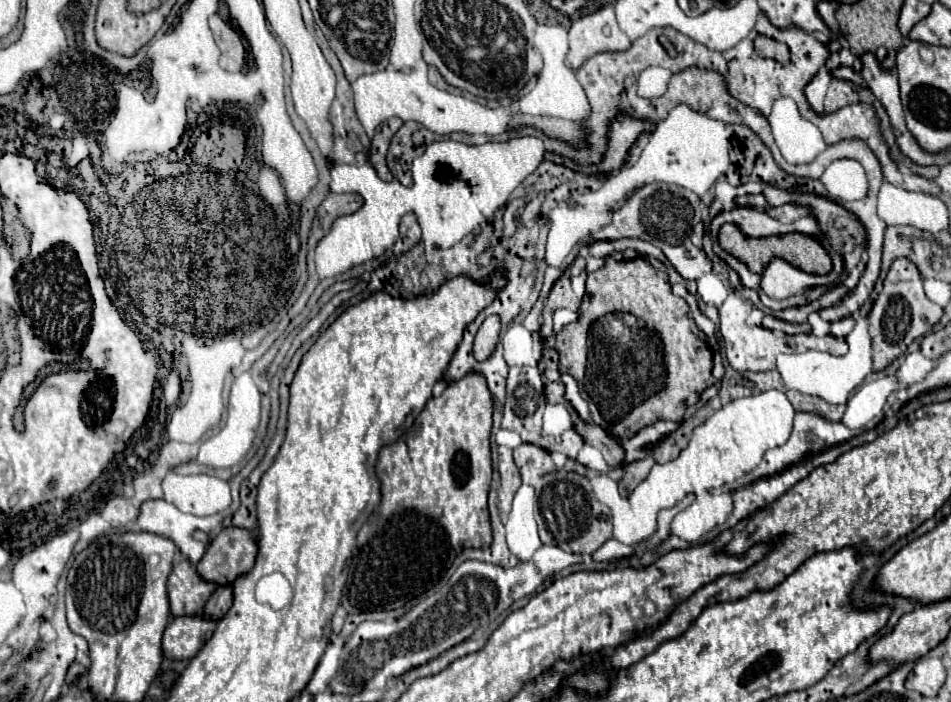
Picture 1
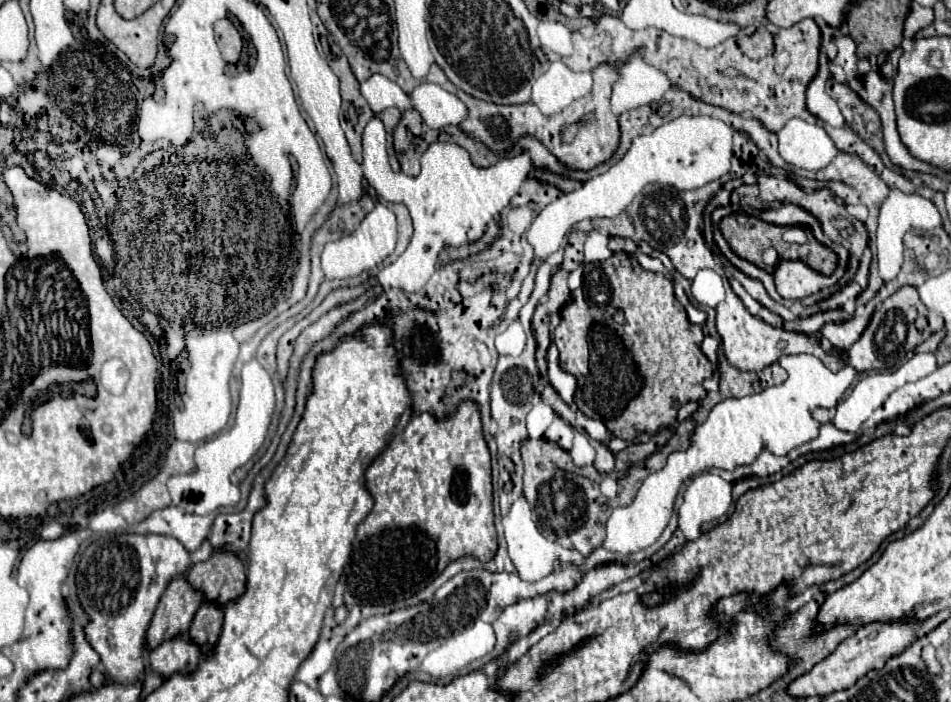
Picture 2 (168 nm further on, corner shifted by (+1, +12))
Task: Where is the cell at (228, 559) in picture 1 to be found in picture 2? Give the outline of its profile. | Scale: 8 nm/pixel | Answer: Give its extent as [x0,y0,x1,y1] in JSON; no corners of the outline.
[187,551,245,605]

